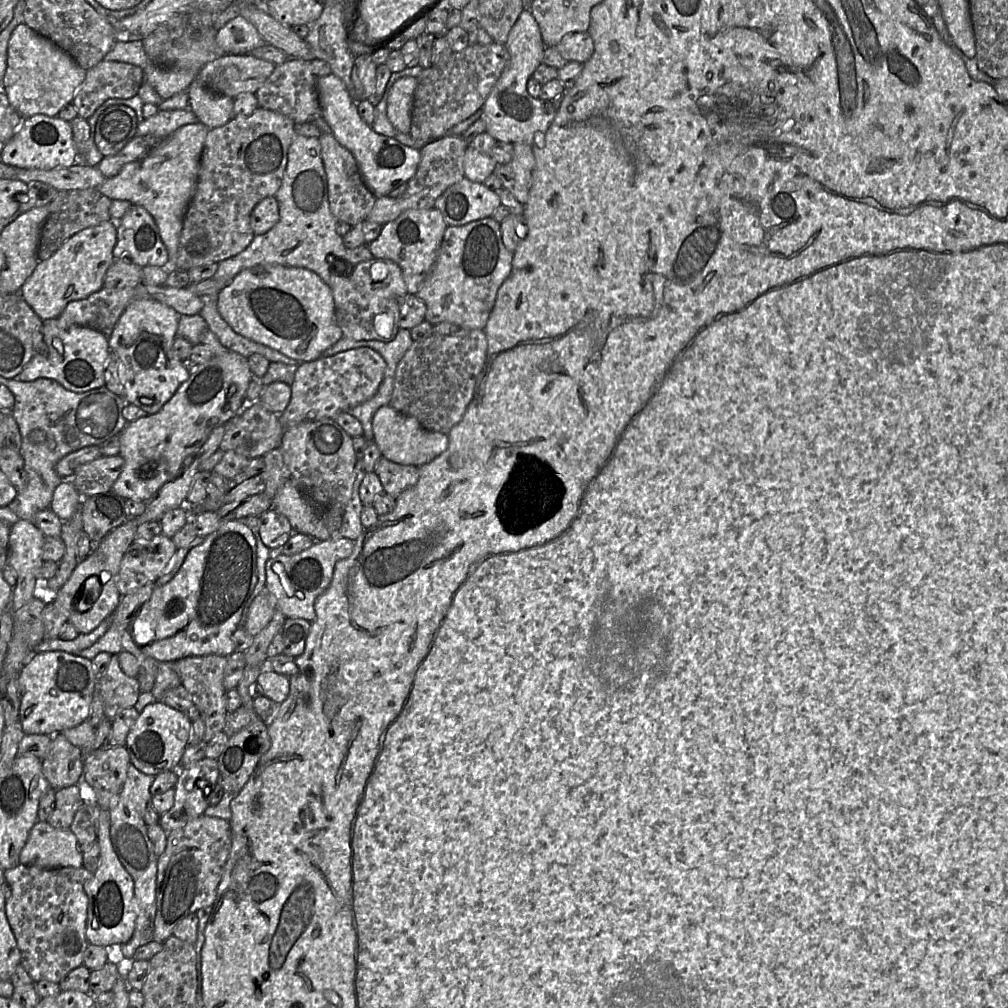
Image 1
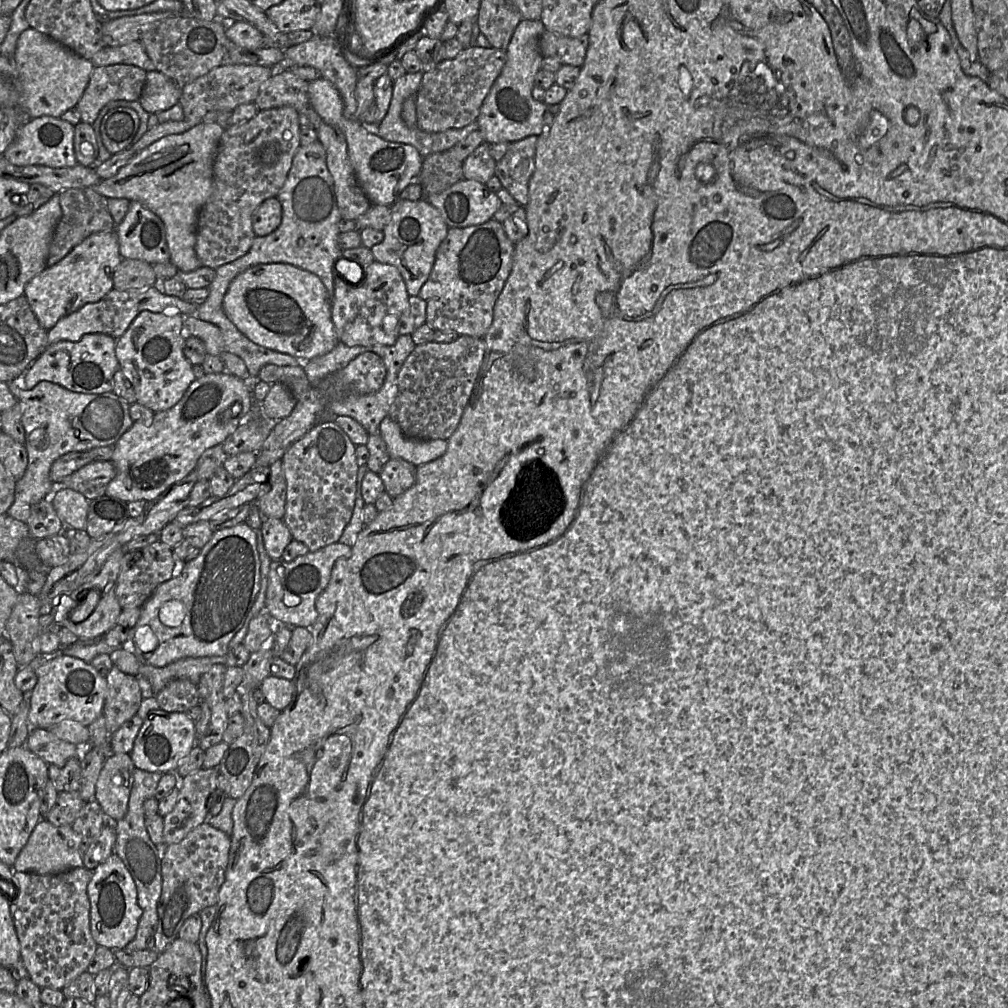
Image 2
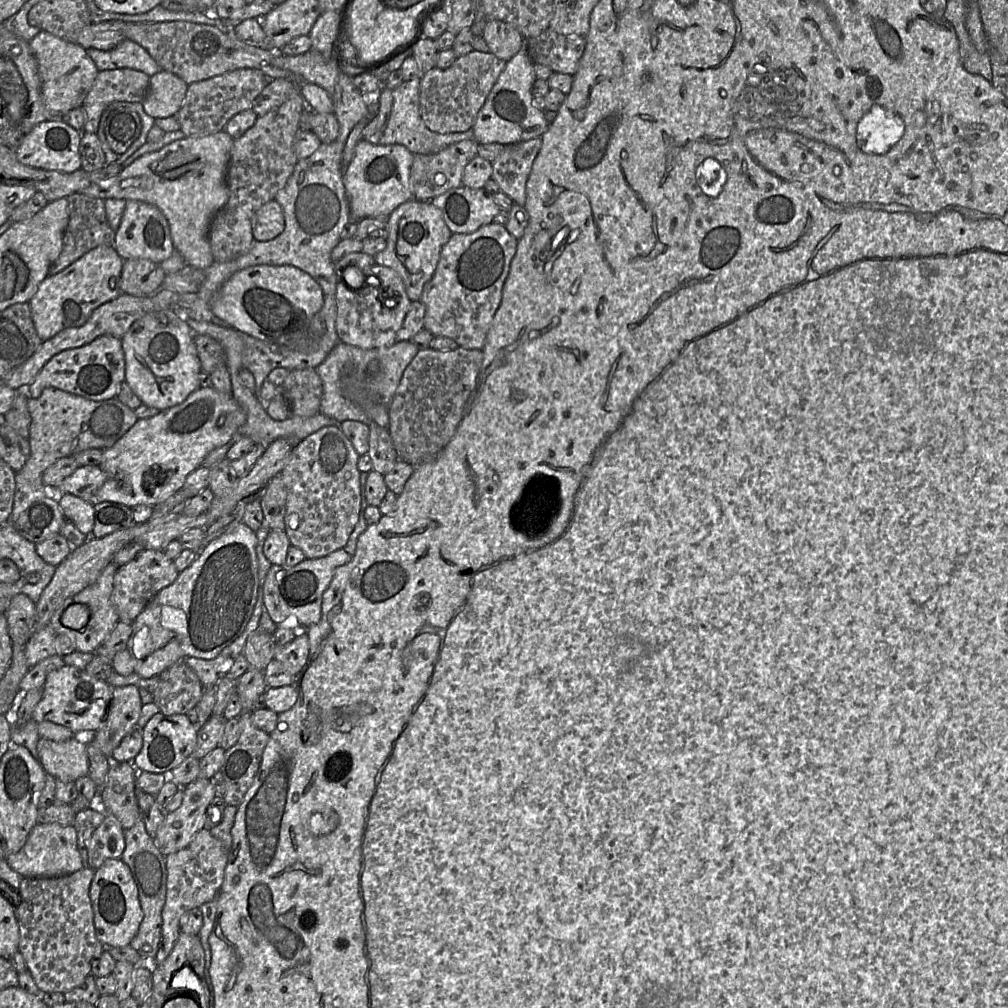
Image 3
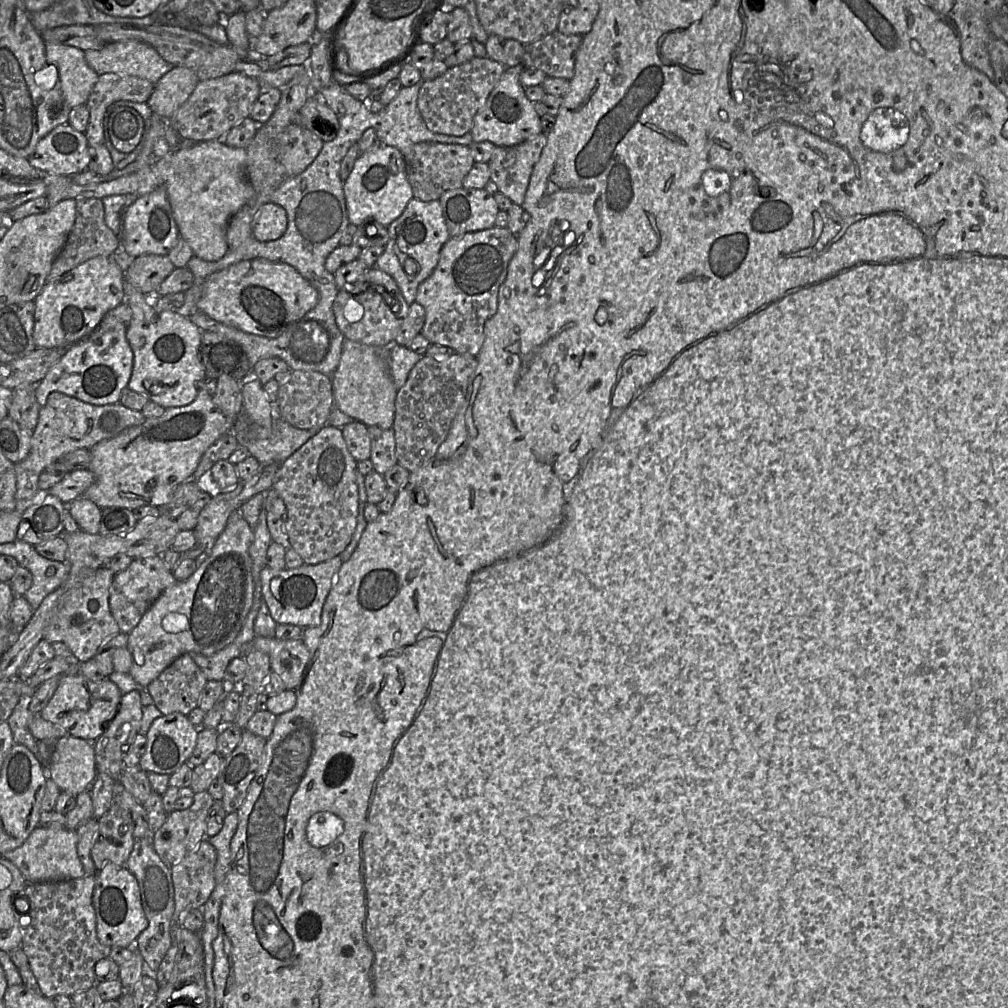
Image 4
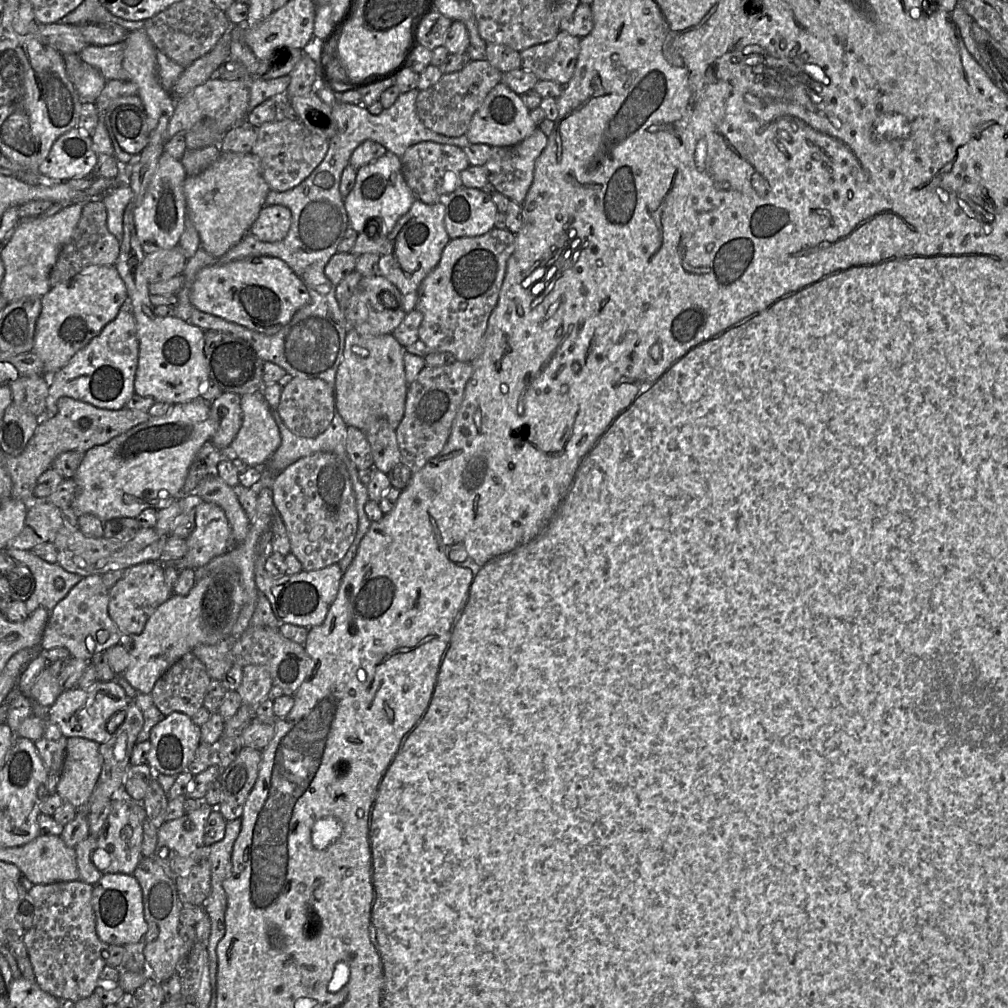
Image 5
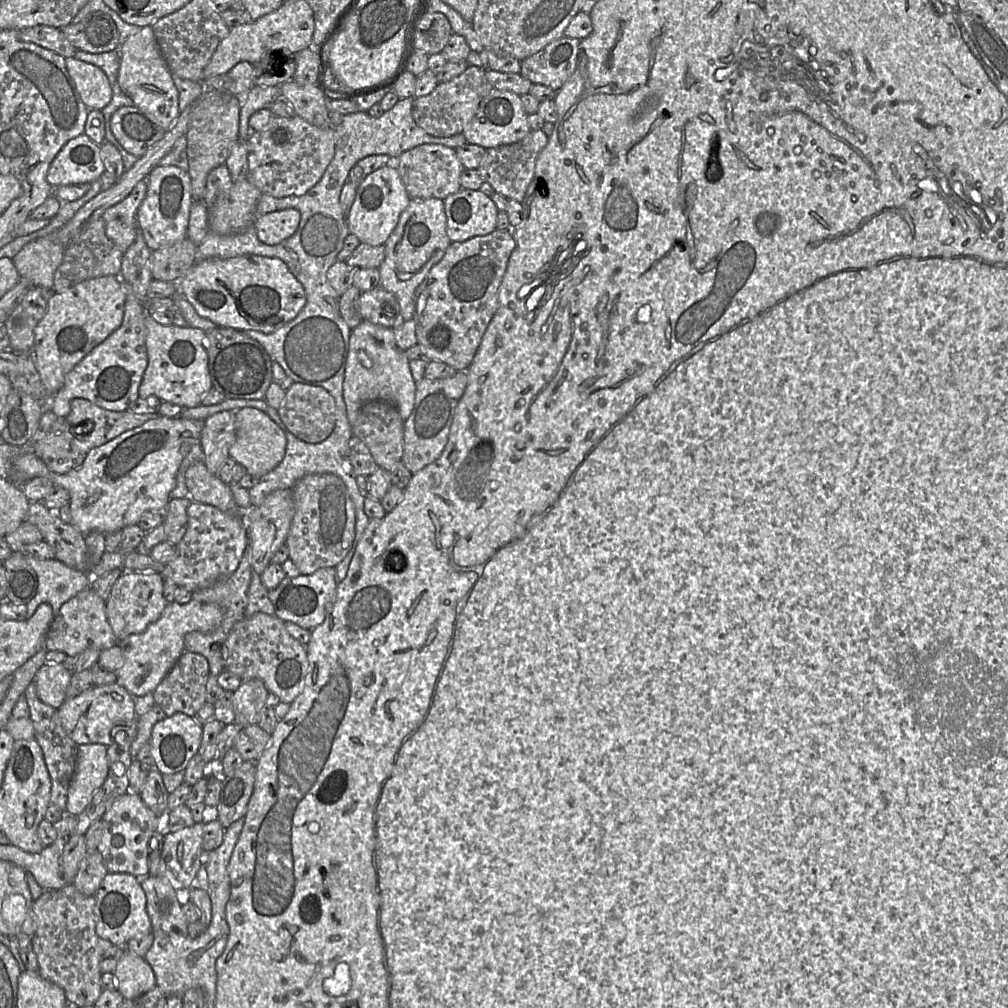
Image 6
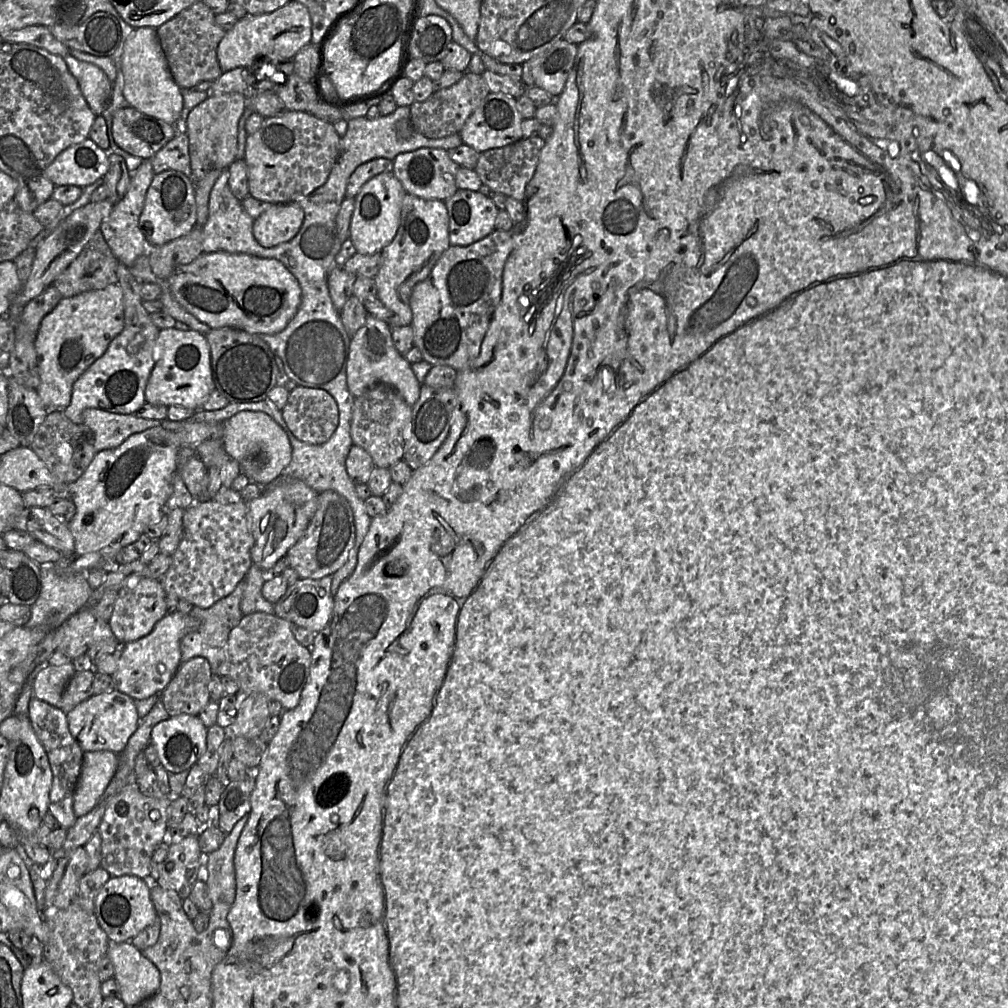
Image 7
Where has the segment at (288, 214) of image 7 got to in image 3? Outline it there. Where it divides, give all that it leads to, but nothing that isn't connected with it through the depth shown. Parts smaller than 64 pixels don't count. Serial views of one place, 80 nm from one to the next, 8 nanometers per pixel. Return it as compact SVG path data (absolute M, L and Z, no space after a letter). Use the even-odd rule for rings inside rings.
M272 200L265 203L256 213L253 237L256 241L269 241L285 229L285 217L281 205Z

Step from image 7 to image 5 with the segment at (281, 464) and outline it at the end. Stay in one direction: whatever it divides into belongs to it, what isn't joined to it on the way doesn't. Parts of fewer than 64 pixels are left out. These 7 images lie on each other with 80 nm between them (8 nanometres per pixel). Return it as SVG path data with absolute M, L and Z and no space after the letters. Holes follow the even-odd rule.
M262 391L241 396L241 408L242 424L231 444L229 460L238 458L248 467L261 467L281 445L279 428Z

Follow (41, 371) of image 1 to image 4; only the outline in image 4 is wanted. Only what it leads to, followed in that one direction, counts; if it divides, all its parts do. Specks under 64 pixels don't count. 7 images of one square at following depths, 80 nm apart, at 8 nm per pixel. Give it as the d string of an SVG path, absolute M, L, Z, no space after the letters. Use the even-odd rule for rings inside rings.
M127 328L95 330L87 338L67 348L45 377L35 385L36 399L40 406L46 404L48 395L54 391L97 406L118 403L122 390L128 387L134 362L133 351L126 338Z

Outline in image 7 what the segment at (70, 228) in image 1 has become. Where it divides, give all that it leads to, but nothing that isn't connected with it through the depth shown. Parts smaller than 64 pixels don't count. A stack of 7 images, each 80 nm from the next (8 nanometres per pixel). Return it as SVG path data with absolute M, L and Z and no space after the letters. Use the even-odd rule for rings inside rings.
M98 230L52 285L65 298L103 289L117 283L118 263L102 232Z

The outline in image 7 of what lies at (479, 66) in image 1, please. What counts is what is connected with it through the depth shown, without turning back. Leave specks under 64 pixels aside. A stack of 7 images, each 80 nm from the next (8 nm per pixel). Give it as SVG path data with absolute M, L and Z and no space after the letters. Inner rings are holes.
M466 71L456 84L434 91L423 102L413 102L410 106L410 122L415 131L430 139L440 139L459 133L467 119L489 93L482 75Z

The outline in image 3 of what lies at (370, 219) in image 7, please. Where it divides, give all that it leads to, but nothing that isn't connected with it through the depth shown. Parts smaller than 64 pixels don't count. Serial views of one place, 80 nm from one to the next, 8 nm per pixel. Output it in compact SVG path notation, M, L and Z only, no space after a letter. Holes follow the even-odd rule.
M362 139L356 145L353 159L343 175L352 220L389 217L399 205L413 199L411 191L413 158L414 154L400 144L373 144Z

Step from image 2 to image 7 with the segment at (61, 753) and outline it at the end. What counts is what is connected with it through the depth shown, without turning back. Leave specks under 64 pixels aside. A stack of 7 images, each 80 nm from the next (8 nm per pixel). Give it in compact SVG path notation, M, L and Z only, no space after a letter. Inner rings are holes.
M111 751L84 752L73 800L73 810L77 818L86 815L95 807L118 766L119 756Z

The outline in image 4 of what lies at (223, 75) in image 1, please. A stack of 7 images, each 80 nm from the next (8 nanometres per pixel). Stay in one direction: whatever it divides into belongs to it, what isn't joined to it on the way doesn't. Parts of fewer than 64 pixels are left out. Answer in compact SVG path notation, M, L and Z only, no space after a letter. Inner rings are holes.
M231 72L224 76L200 81L189 98L168 120L183 141L222 140L225 134L250 116L251 109L261 94L258 79L240 72Z

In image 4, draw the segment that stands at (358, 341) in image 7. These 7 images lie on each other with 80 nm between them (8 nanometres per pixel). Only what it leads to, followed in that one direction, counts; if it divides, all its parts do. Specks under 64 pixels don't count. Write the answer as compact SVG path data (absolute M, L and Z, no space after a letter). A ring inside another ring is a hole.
M346 339L337 369L332 374L335 406L366 426L391 429L395 416L396 388L389 368L389 347Z

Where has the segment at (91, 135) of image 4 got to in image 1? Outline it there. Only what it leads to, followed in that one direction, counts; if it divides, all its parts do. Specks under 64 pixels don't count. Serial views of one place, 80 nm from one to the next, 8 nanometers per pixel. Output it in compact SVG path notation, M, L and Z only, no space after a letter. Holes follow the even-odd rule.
M101 61L87 70L71 104L78 116L87 120L107 99L136 96L143 82L141 67L124 62Z

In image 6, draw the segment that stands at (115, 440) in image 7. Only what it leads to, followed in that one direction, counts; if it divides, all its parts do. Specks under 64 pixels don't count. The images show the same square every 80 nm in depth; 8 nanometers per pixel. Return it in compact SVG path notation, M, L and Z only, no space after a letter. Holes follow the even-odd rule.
M76 398L70 403L70 412L66 420L72 427L73 435L77 437L78 450L87 452L159 416L158 413L134 414L130 411L109 411L87 400Z

